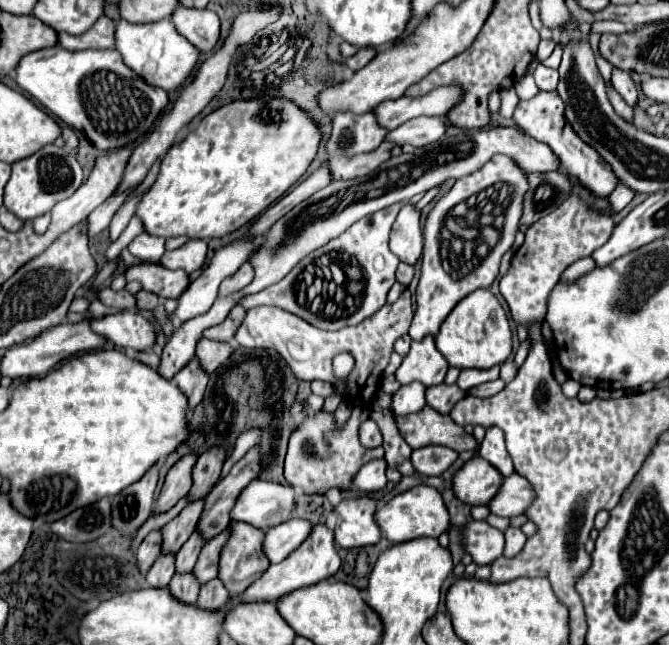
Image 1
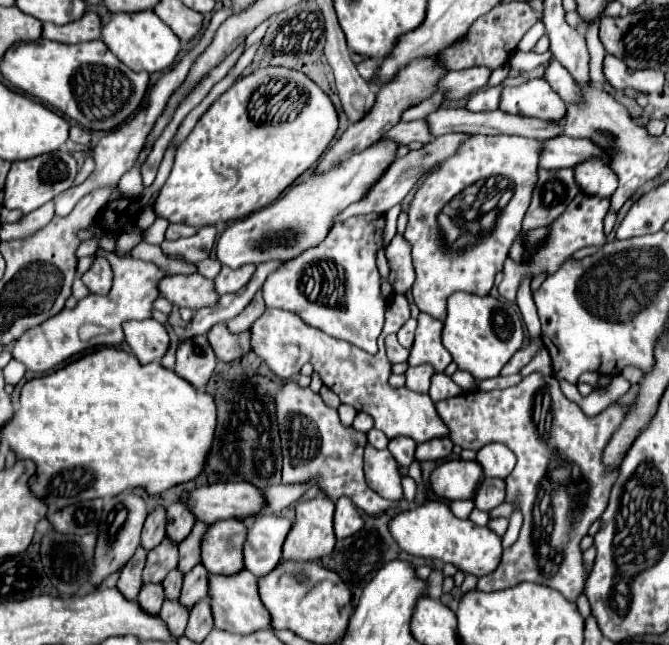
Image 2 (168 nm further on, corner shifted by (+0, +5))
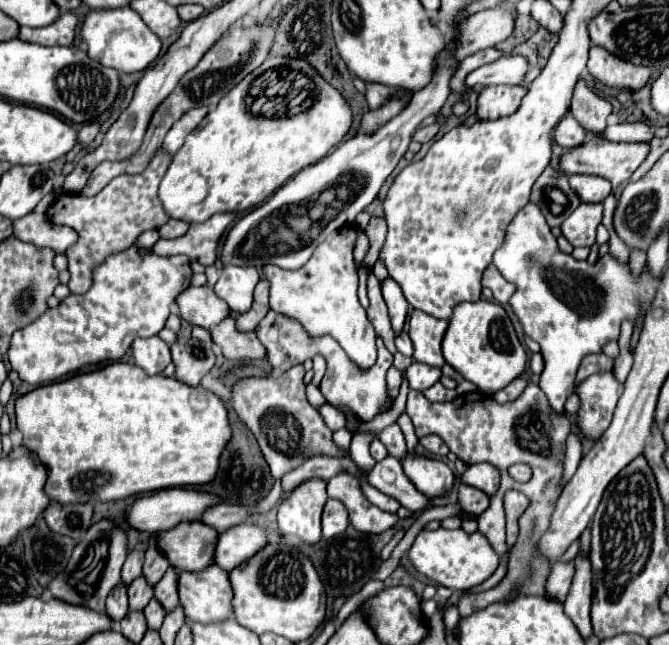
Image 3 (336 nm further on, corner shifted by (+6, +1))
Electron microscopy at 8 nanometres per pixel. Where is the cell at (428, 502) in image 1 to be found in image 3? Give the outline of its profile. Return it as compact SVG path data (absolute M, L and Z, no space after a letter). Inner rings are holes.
M443 527L437 531L421 529L411 549L407 551L407 557L419 573L449 587L451 591L465 591L477 587L487 577L491 577L493 571L499 567L499 557L491 549L487 537L479 531L469 535L463 529L443 529Z

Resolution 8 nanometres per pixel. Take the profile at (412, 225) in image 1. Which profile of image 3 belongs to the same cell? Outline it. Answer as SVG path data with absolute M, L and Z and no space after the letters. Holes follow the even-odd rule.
M387 277L387 279L381 281L381 289L383 289L385 303L387 303L387 307L389 307L391 325L393 325L393 329L395 329L395 333L399 333L399 331L403 329L409 303L407 303L407 299L405 299L405 295L403 295L399 283L393 281L391 277Z

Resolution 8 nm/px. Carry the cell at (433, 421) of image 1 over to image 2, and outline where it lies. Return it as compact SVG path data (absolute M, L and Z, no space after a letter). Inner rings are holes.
M403 295L391 297L385 313L385 329L381 335L381 345L377 355L369 355L363 349L353 347L347 341L335 339L325 335L319 329L313 329L309 325L303 325L303 321L289 311L283 309L267 309L263 317L259 317L253 327L253 351L269 365L273 373L277 373L283 379L289 379L299 373L299 369L309 361L315 371L321 375L323 383L341 399L341 403L355 407L357 411L363 411L373 417L375 429L383 431L389 439L397 435L413 437L417 443L425 443L435 437L445 437L449 431L439 419L435 405L431 397L425 393L411 393L405 387L391 387L389 375L391 375L391 363L385 355L383 339L389 333L397 333L403 323L409 319L409 303Z

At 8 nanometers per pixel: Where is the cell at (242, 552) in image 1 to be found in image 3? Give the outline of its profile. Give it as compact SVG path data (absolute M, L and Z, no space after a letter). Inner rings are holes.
M181 523L169 531L159 533L159 549L169 557L171 565L181 571L197 573L215 563L215 545L217 545L217 531L203 523Z

